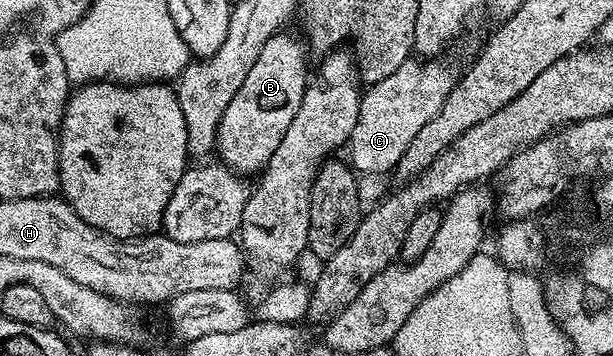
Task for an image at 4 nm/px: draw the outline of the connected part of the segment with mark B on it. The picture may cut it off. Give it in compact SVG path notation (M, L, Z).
M284 34L272 35L270 41L262 45L254 69L250 69L246 81L242 81L242 89L234 93L234 101L226 105L226 113L222 113L222 121L216 130L219 158L225 167L244 177L263 172L270 157L274 157L274 149L282 145L282 137L286 137L286 129L290 129L290 121L294 121L294 113L298 113L298 105L304 100L304 88L309 78L304 68L306 47L299 38L296 40L294 36Z

